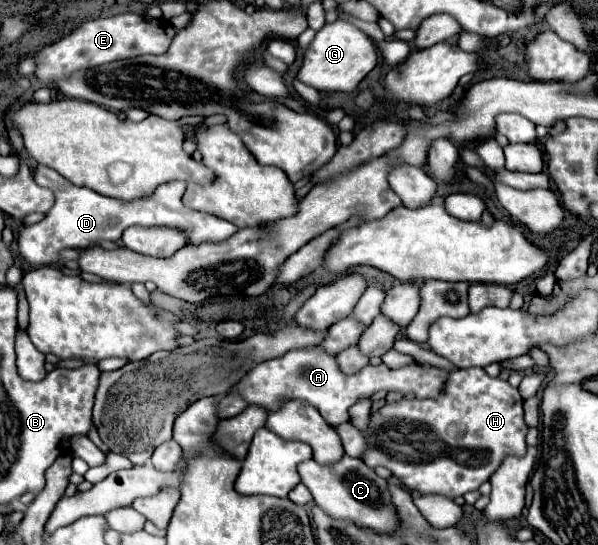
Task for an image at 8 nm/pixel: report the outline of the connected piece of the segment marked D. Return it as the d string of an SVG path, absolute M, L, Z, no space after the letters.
M39 164L35 168L35 182L39 186L53 190L53 194L57 198L53 208L45 214L45 218L41 222L37 222L33 226L21 224L21 228L19 228L21 256L29 264L35 264L35 266L57 264L61 252L69 250L69 248L85 250L85 248L97 246L101 240L119 242L125 228L129 228L133 224L139 224L139 226L177 226L179 230L189 232L189 244L207 242L207 240L221 242L239 230L237 226L233 226L227 220L185 208L181 202L181 196L183 196L181 180L161 184L155 188L153 194L137 198L133 202L109 198L109 196L103 196L91 188L83 188L83 186L79 188L79 186L71 184L69 180L65 180L59 172L55 172L49 166L43 166L43 164Z

